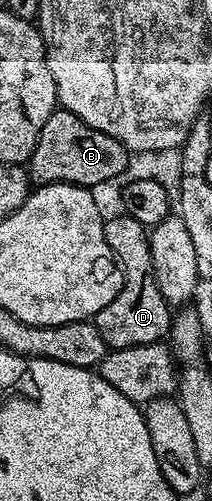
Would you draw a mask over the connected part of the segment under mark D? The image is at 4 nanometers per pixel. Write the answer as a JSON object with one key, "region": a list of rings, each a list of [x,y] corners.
{"region":[[[109,214],[104,221],[104,232],[106,245],[110,245],[116,255],[116,262],[124,272],[124,284],[118,297],[114,297],[114,301],[110,301],[110,305],[106,305],[106,309],[96,315],[94,322],[98,333],[102,333],[102,337],[112,349],[161,342],[171,332],[173,312],[162,297],[158,281],[154,277],[148,244],[149,228],[141,225],[130,214]]]}

